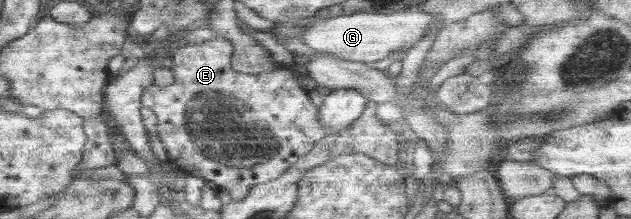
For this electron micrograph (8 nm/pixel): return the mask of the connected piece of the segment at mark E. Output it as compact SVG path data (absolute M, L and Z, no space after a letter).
M217 36L214 39L202 42L200 44L182 45L177 49L174 49L174 57L171 64L174 71L175 82L166 85L165 87L159 87L152 83L143 90L142 106L149 108L156 115L157 120L157 133L160 142L166 149L167 161L173 163L178 169L190 176L197 176L198 178L205 179L209 185L216 186L217 189L225 189L229 192L230 198L234 202L238 202L248 196L253 186L274 180L279 176L282 176L283 172L286 172L301 156L310 152L314 143L318 140L322 140L325 136L329 135L329 131L323 124L317 119L318 103L313 94L304 90L299 82L297 76L292 69L287 69L290 66L275 65L268 73L254 74L238 74L234 72L231 67L231 58L233 46L228 37Z

